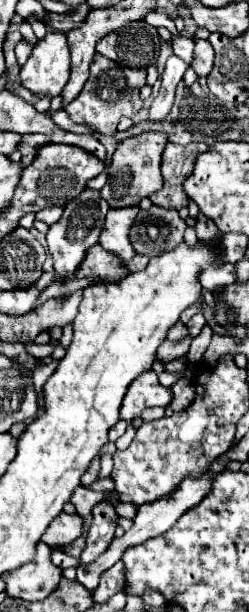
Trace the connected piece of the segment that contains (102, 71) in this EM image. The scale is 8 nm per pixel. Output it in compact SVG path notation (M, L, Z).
M95 54L93 64L91 64L91 76L85 82L81 94L69 102L69 106L65 106L65 112L71 116L73 122L77 124L89 124L93 126L99 134L115 134L117 132L117 124L123 116L133 118L133 114L137 114L143 108L143 100L139 96L139 90L147 84L147 72L143 68L127 68L121 66L101 54Z

